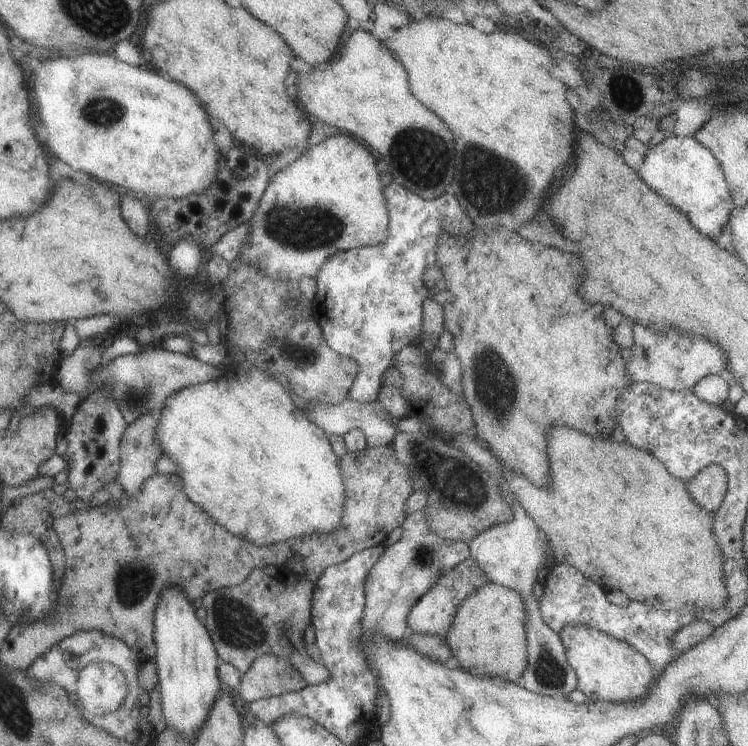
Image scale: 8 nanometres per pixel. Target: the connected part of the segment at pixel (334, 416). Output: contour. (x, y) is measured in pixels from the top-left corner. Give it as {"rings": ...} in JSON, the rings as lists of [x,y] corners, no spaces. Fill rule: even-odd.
{"rings":[[[348,398],[341,404],[324,405],[315,401],[307,401],[307,404],[309,406],[305,408],[304,415],[309,422],[313,422],[315,426],[324,430],[327,435],[344,435],[347,430],[357,428],[366,437],[367,449],[379,448],[379,446],[391,446],[393,437],[397,432],[395,425],[391,422],[395,418],[383,408],[383,404],[379,400],[369,403],[358,403]]]}

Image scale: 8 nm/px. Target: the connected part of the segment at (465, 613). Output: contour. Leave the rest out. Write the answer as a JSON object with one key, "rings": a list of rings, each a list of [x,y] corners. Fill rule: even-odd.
{"rings":[[[489,583],[471,592],[459,604],[451,628],[444,635],[449,652],[459,663],[459,668],[473,676],[501,677],[504,681],[520,683],[527,664],[525,615],[521,596],[507,587]]]}

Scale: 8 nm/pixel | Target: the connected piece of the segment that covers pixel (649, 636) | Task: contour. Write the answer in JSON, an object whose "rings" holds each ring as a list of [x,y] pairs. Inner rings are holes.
{"rings":[[[555,563],[546,568],[545,573],[543,592],[541,598],[537,598],[537,604],[539,604],[541,620],[553,632],[561,632],[561,628],[569,624],[583,624],[613,636],[615,640],[621,640],[629,644],[633,650],[640,652],[651,665],[655,677],[661,676],[667,662],[677,657],[671,647],[671,638],[681,628],[701,619],[704,611],[697,609],[695,605],[685,605],[671,611],[653,609],[637,601],[629,601],[627,606],[620,607],[606,600],[604,588],[591,579],[585,578],[581,572],[567,563]]]}

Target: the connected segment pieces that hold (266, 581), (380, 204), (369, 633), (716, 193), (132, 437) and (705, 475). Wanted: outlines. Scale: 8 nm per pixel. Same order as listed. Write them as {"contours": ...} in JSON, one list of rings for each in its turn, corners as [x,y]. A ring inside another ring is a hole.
{"contours":[[[[283,564],[278,567],[264,566],[253,569],[243,582],[232,587],[212,590],[202,596],[197,603],[201,603],[207,612],[204,626],[213,641],[219,660],[231,664],[244,673],[257,656],[272,654],[288,660],[307,685],[321,684],[329,680],[329,670],[309,658],[303,646],[304,630],[307,624],[310,624],[313,587],[314,584],[311,584],[304,575],[294,573],[286,564]]],[[[335,133],[334,135],[327,137],[323,142],[309,146],[307,152],[300,154],[300,156],[290,164],[284,164],[284,167],[274,174],[273,178],[270,180],[271,182],[265,187],[263,196],[259,199],[257,210],[253,212],[251,220],[248,220],[249,234],[247,234],[247,240],[243,242],[243,246],[241,246],[241,250],[238,252],[239,260],[243,260],[245,264],[249,264],[249,266],[261,270],[261,272],[263,272],[265,276],[269,276],[269,278],[289,280],[289,282],[296,283],[297,280],[303,277],[314,278],[317,275],[321,264],[325,262],[325,258],[331,256],[331,254],[335,254],[335,252],[343,252],[353,248],[361,248],[367,245],[381,244],[381,242],[385,242],[388,216],[385,198],[383,196],[383,186],[381,185],[381,180],[376,170],[375,160],[373,160],[373,156],[359,144],[359,140],[355,142],[355,140],[351,140],[349,136],[350,135],[345,133]]],[[[427,508],[413,511],[401,523],[401,538],[387,545],[379,560],[367,572],[364,582],[364,611],[362,633],[367,638],[385,636],[385,640],[404,642],[413,633],[407,626],[407,614],[413,606],[437,582],[437,576],[470,556],[467,543],[437,538],[431,530],[425,515]]],[[[667,136],[659,144],[648,148],[643,156],[643,164],[636,171],[643,180],[643,183],[651,187],[665,201],[681,212],[681,215],[687,216],[689,223],[701,234],[709,239],[715,239],[721,232],[723,225],[728,222],[729,208],[731,203],[728,189],[724,180],[723,172],[713,154],[705,146],[701,146],[693,137]]],[[[145,414],[128,423],[121,436],[117,483],[122,494],[135,496],[141,484],[156,473],[155,462],[163,452],[155,440],[155,426],[156,418]]],[[[708,465],[685,482],[690,500],[704,512],[715,513],[726,492],[726,477],[718,465]]]]}

